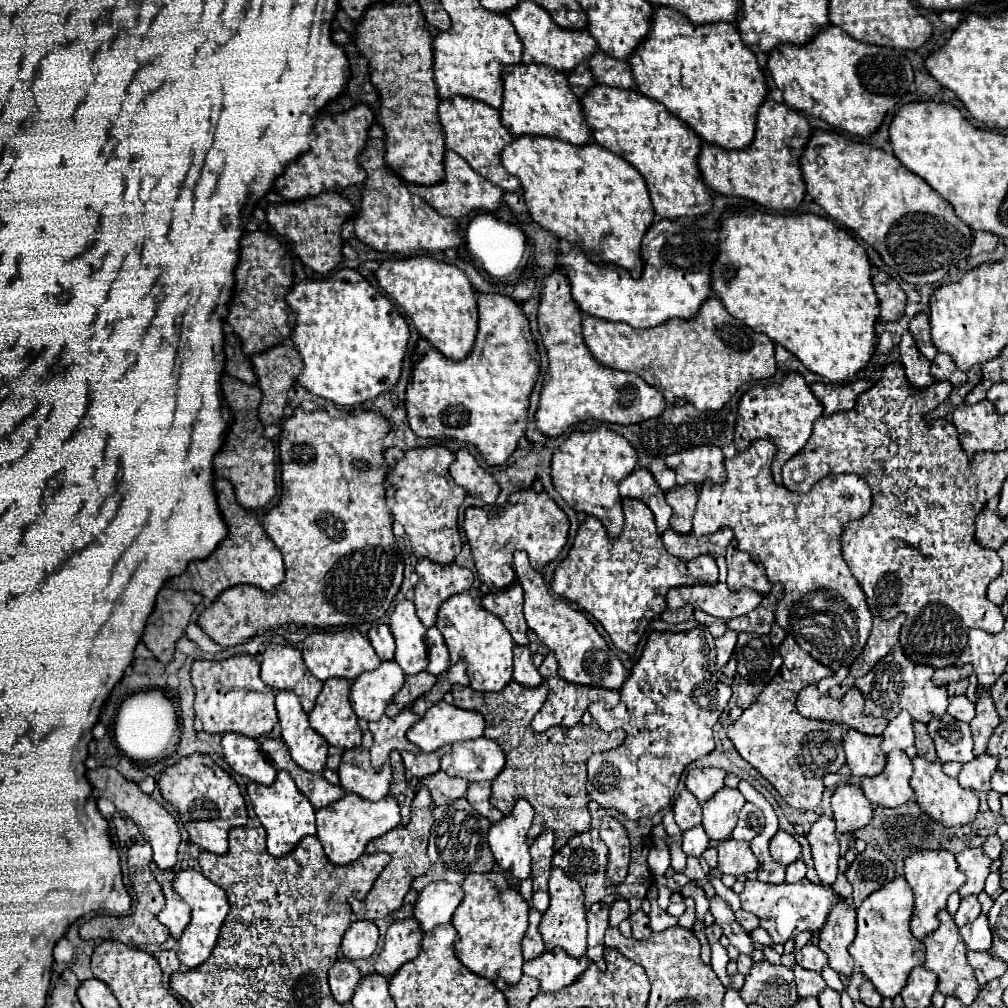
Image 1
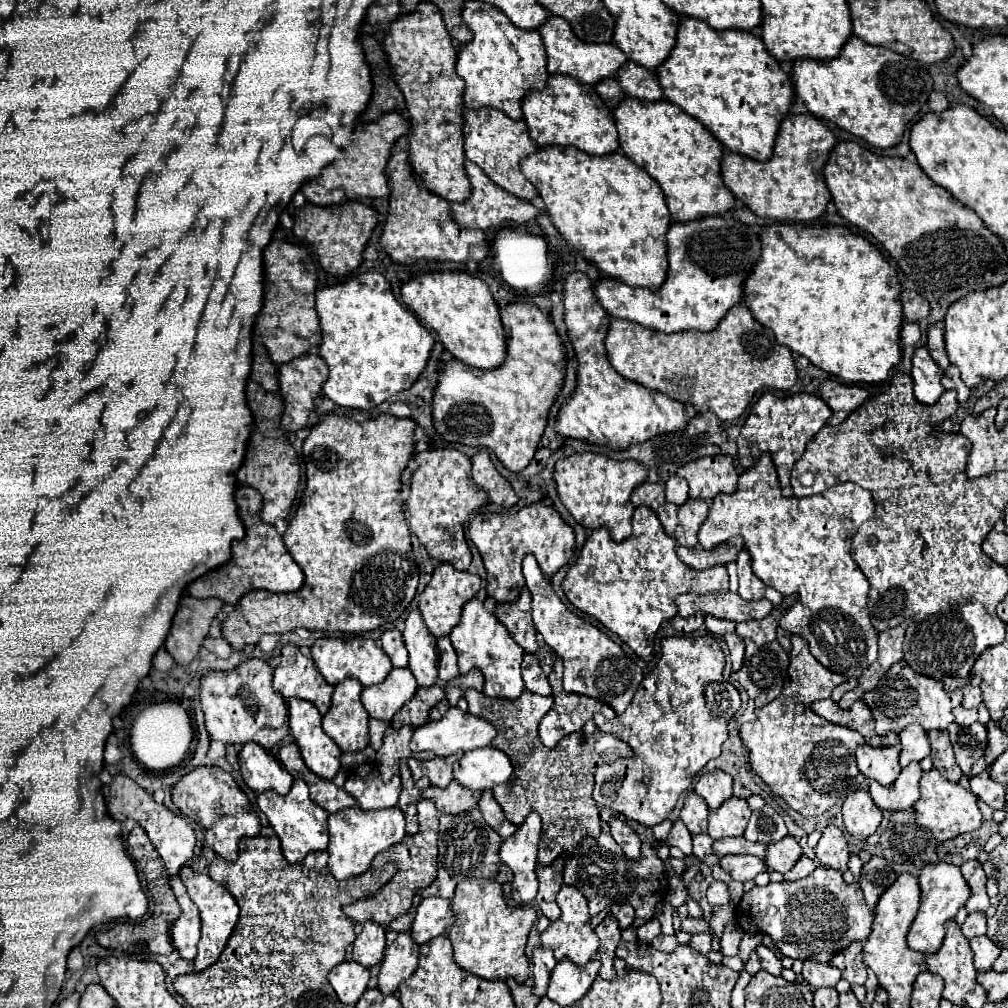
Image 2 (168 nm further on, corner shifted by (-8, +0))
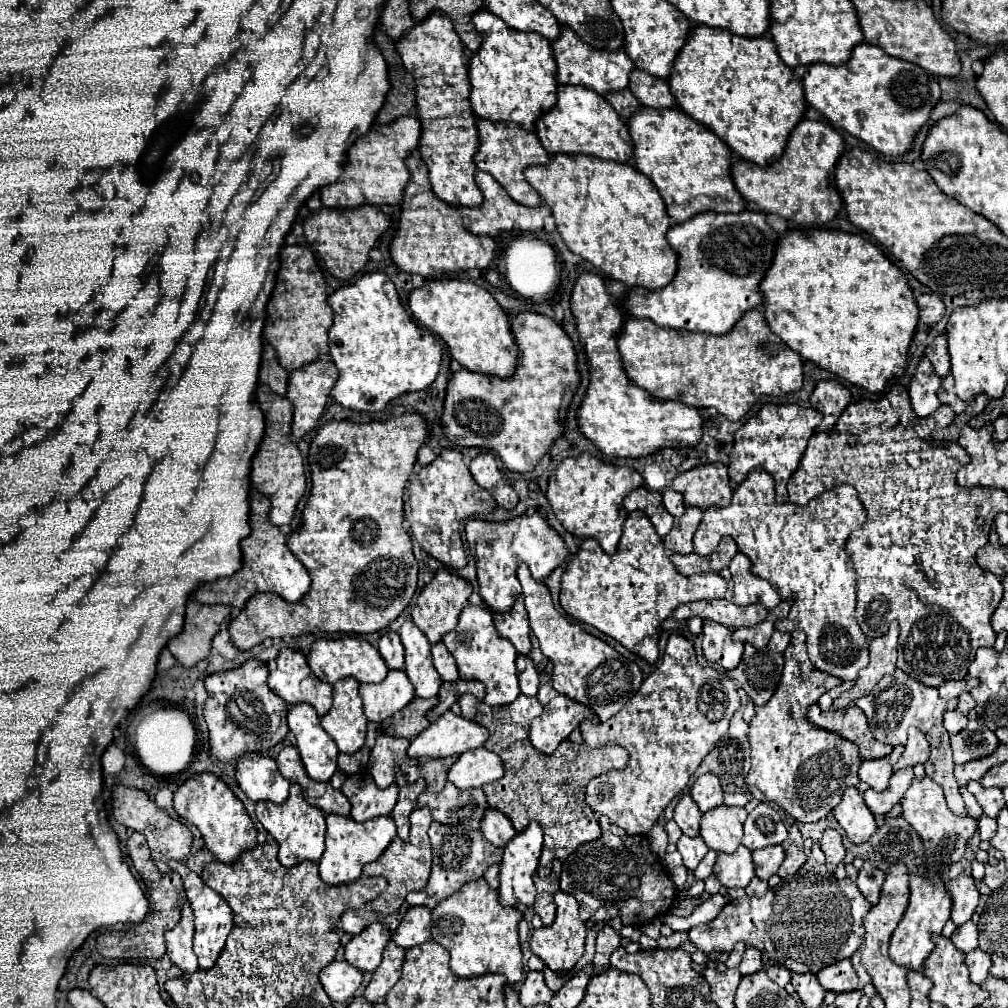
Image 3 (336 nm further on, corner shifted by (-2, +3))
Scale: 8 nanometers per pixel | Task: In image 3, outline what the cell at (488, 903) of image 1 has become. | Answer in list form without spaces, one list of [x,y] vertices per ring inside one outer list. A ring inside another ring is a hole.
[[[485,878],[473,880],[461,888],[449,900],[437,904],[431,910],[431,936],[437,944],[445,946],[451,954],[451,972],[459,978],[473,978],[481,974],[503,974],[507,984],[513,986],[523,978],[521,964],[521,946],[517,924],[521,920],[521,912],[515,908],[505,908],[499,904],[499,894],[489,888]]]

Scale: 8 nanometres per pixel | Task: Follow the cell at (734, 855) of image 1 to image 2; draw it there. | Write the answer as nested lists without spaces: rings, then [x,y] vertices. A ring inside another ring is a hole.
[[[725,855],[719,863],[735,881],[741,881],[741,883],[755,879],[755,875],[767,869],[763,859],[753,855]]]

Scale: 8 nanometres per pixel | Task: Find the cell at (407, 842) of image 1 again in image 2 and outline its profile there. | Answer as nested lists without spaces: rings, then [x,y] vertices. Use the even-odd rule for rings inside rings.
[[[421,799],[417,803],[419,811],[419,831],[415,835],[407,835],[403,841],[399,841],[395,847],[389,847],[387,851],[379,853],[373,861],[375,863],[387,863],[395,861],[397,863],[397,873],[391,877],[391,883],[385,883],[373,897],[355,901],[347,907],[343,907],[343,913],[351,917],[355,923],[365,923],[367,919],[389,925],[395,917],[407,913],[411,907],[411,899],[417,893],[417,889],[423,889],[433,883],[437,877],[437,835],[439,835],[439,813],[435,811],[435,805],[431,799]]]

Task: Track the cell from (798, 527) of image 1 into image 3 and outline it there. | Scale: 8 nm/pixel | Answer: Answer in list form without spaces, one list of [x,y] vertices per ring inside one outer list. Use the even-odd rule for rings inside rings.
[[[755,468],[741,486],[733,490],[733,500],[725,508],[707,508],[695,532],[695,552],[709,556],[721,538],[731,536],[749,560],[751,572],[769,580],[781,600],[793,600],[785,620],[777,620],[779,632],[803,630],[813,666],[839,680],[857,680],[857,672],[869,662],[869,640],[855,622],[855,568],[845,554],[845,540],[867,520],[857,492],[849,484],[835,486],[807,506],[775,502],[773,478]]]

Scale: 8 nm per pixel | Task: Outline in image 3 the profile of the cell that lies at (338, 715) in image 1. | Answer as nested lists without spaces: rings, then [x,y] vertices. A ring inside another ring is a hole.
[[[343,678],[333,684],[333,706],[321,718],[321,726],[335,740],[339,752],[353,754],[365,744],[367,718],[363,714],[357,680]]]

